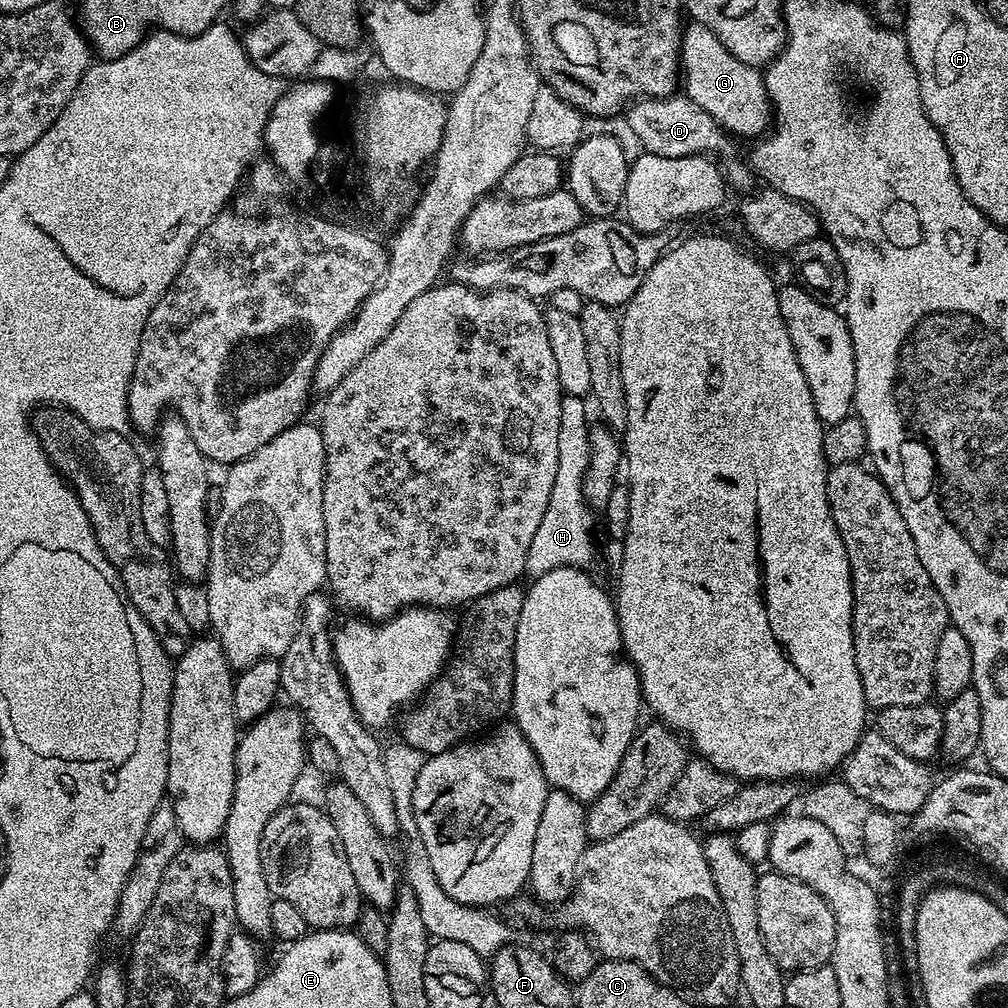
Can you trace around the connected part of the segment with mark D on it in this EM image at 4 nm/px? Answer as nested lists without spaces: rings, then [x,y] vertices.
[[[687,94],[640,98],[627,112],[628,128],[640,139],[641,149],[644,152],[652,152],[655,156],[682,158],[716,154],[712,152],[720,152],[728,144],[729,137],[725,129],[721,128],[717,120],[710,118],[710,114],[706,114],[706,110],[702,110],[698,102],[691,100]]]

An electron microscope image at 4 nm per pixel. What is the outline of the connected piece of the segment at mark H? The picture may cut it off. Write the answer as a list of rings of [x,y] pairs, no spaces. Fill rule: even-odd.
[[[564,396],[562,399],[562,418],[558,426],[558,474],[554,474],[554,490],[550,490],[550,502],[546,506],[546,514],[542,514],[542,523],[534,533],[530,542],[530,554],[526,554],[525,573],[535,578],[542,574],[550,574],[550,570],[559,568],[587,569],[588,563],[596,556],[596,536],[592,533],[592,527],[597,527],[598,520],[594,517],[594,509],[588,505],[584,496],[584,475],[590,462],[590,442],[588,441],[588,430],[590,419],[588,412],[584,409],[585,401],[579,396]]]

